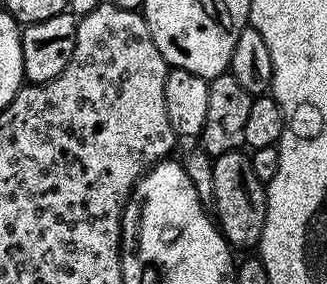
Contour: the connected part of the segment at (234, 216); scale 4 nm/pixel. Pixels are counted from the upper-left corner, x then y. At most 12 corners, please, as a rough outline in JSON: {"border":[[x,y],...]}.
{"border":[[247,152],[214,160],[214,220],[233,250],[259,246],[265,182]]}

